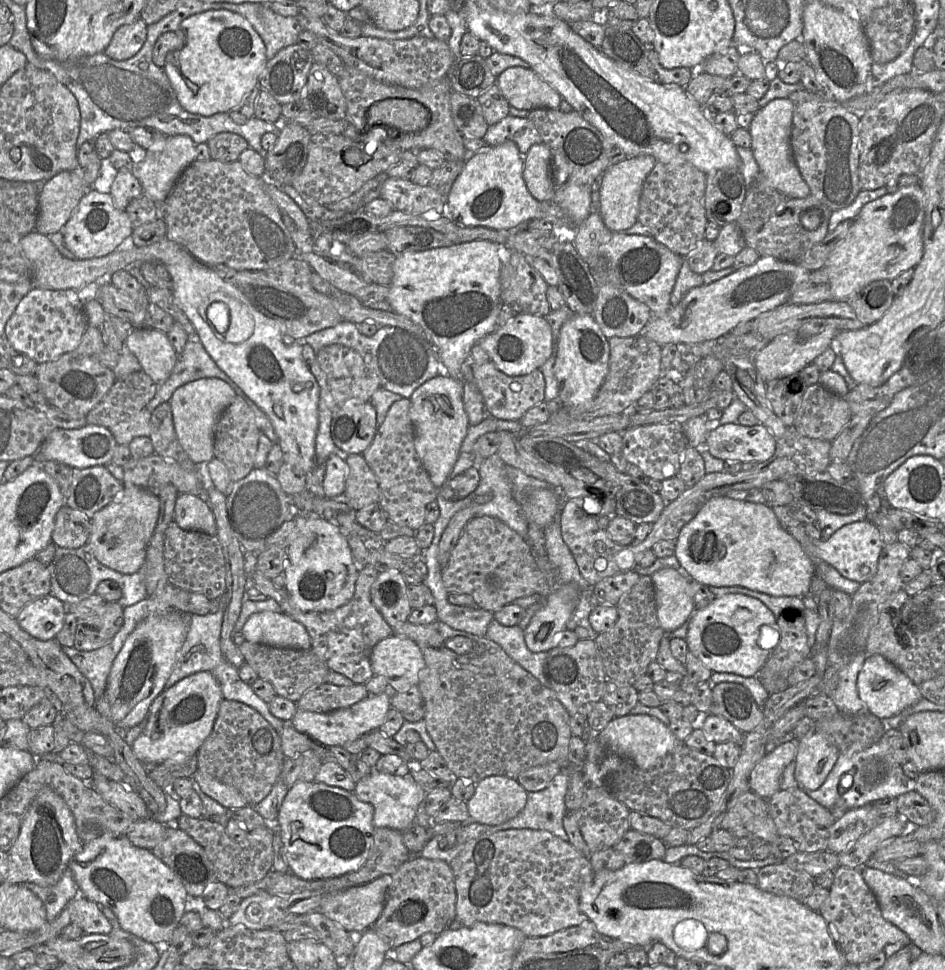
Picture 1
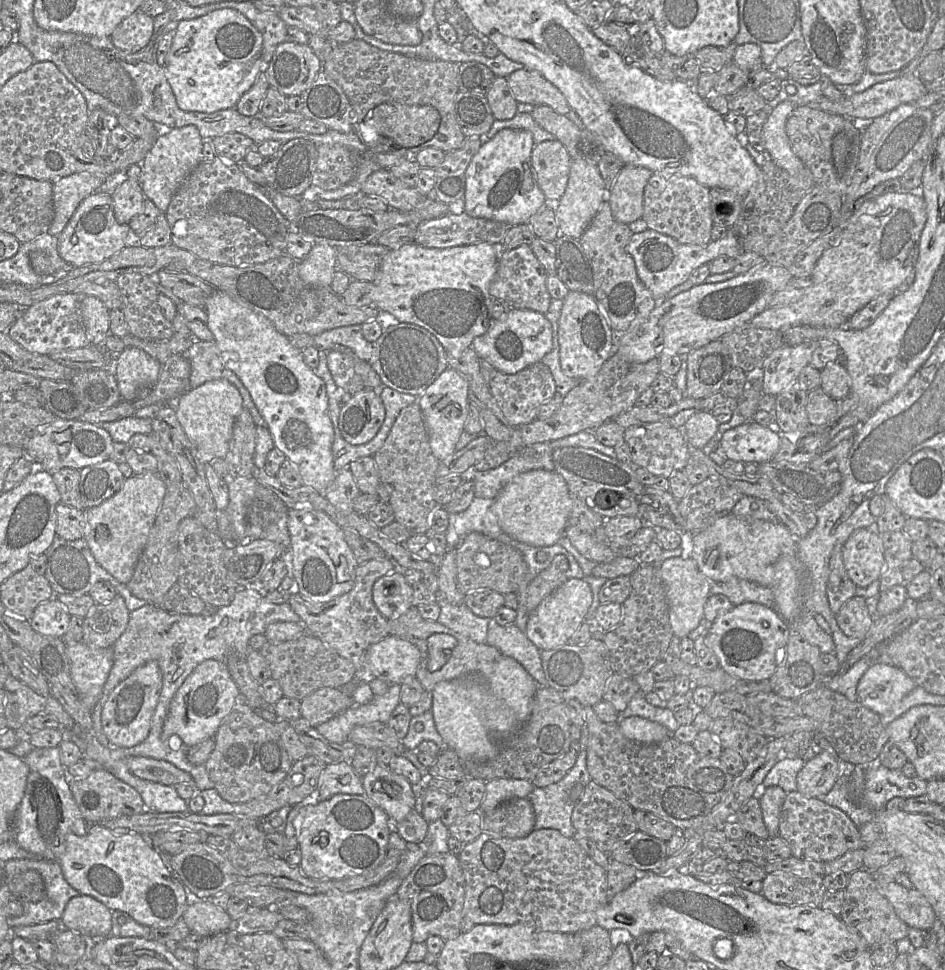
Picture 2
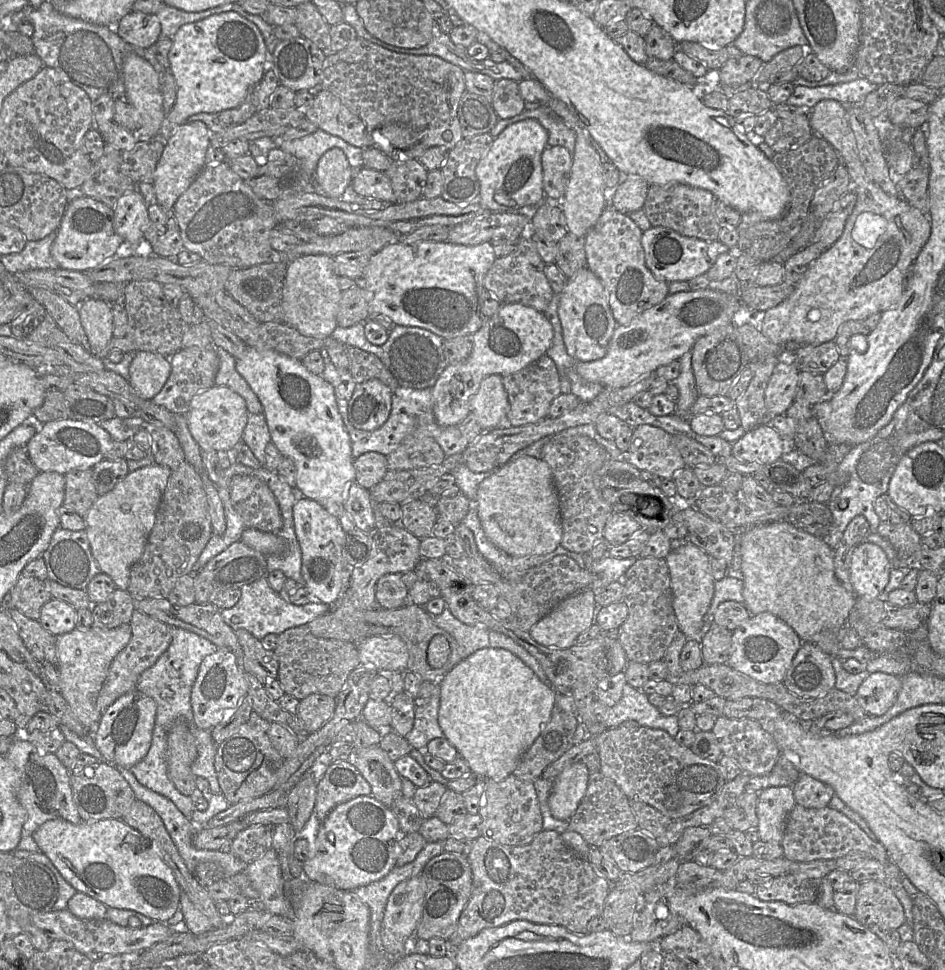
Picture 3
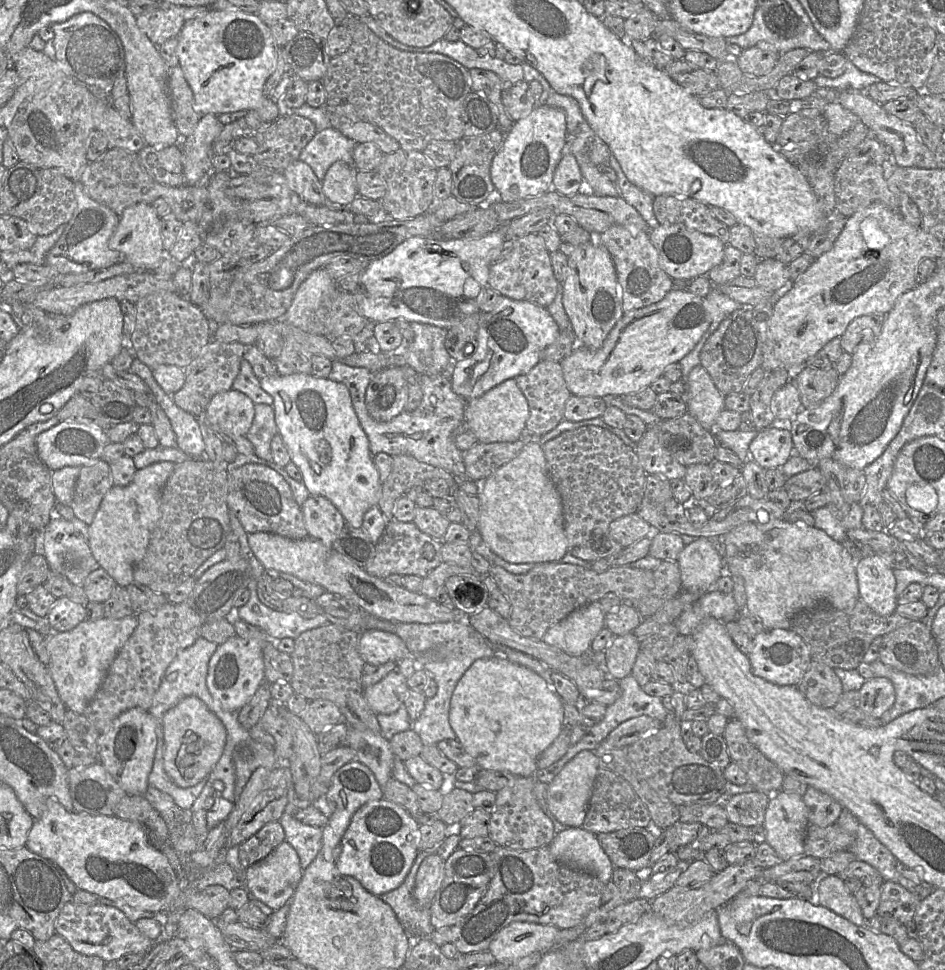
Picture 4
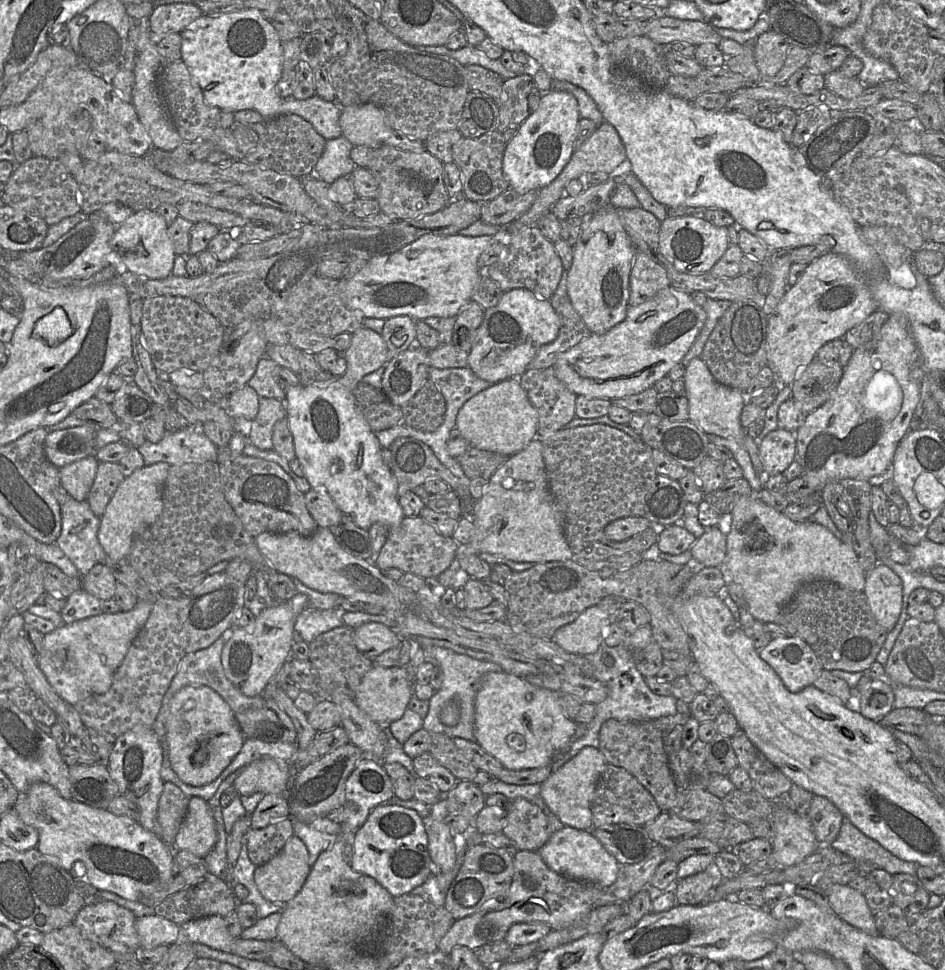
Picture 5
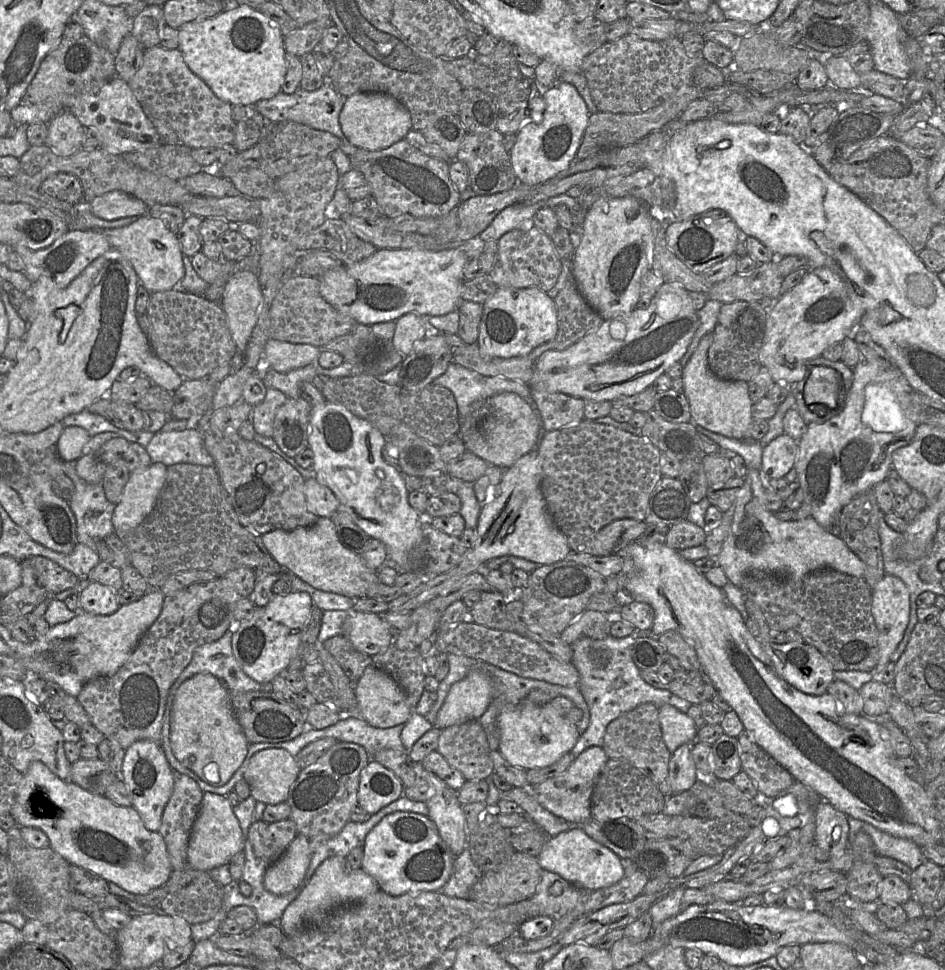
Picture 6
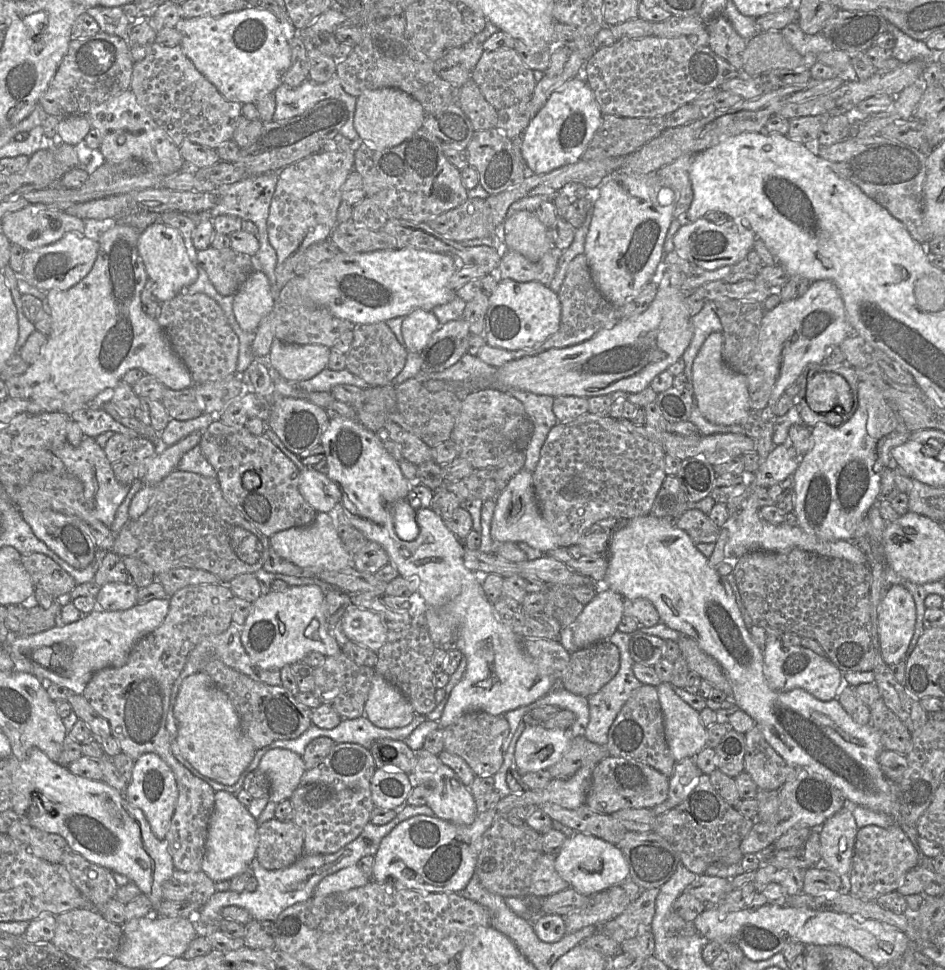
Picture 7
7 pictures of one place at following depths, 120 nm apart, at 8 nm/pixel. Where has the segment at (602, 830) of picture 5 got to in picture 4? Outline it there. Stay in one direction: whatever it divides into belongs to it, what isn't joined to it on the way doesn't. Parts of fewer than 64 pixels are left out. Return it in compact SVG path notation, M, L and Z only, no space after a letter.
M648 827L600 833L597 838L615 867L629 869L639 878L652 874L650 856L656 838Z

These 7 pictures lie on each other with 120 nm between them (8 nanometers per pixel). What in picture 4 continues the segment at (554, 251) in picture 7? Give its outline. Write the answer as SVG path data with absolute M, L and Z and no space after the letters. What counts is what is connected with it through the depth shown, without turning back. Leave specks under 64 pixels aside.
M537 233L513 239L514 247L509 256L490 265L488 286L508 298L528 301L547 308L553 302L559 285L551 266L550 253Z

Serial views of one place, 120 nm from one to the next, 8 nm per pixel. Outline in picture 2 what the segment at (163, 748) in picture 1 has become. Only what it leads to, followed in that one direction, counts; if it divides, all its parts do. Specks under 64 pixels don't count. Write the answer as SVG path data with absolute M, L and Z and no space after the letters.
M209 659L202 662L186 678L175 693L164 722L163 731L161 734L162 740L166 741L171 735L177 735L181 739L182 744L190 748L207 738L214 737L223 720L228 716L233 706L238 702L239 696L239 688L232 679L225 662L214 659Z

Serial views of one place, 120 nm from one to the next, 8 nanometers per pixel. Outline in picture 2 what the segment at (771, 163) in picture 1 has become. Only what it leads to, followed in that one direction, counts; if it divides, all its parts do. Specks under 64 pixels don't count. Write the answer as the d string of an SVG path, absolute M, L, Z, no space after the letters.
M783 101L772 108L761 128L761 138L770 158L791 175L798 175L805 165L793 151L786 132L786 121L794 108L790 101Z

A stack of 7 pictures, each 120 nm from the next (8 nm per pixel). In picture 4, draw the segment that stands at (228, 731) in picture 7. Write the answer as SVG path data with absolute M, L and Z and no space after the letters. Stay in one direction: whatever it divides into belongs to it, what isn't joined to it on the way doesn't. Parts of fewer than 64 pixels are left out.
M187 696L169 709L163 717L163 763L170 780L189 788L207 777L221 758L227 731L221 720L196 696Z

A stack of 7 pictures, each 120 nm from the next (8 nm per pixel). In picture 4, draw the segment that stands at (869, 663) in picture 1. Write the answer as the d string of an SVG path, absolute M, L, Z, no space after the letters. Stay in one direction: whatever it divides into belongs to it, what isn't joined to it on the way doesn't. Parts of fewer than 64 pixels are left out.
M873 677L859 689L859 708L866 714L880 718L896 698L893 683L884 677Z

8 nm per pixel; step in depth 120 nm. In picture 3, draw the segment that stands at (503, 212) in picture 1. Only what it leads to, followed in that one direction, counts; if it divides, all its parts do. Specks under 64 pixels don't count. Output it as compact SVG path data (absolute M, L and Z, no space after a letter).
M532 118L508 125L494 138L475 168L480 185L478 202L485 210L532 215L532 210L544 202L541 155L547 139L546 129Z

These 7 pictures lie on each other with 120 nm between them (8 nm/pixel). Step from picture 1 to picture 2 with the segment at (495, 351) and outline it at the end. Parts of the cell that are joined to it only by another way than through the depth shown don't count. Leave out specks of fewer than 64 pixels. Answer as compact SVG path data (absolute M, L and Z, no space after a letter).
M510 308L502 318L496 319L487 333L473 340L472 348L480 359L488 361L497 371L516 374L542 361L552 350L552 325L543 313Z

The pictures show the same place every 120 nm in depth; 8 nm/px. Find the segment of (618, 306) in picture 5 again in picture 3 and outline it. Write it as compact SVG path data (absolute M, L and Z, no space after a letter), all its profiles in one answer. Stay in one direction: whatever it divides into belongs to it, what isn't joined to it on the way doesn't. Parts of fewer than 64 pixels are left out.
M587 266L581 268L567 279L559 295L558 315L567 353L578 362L603 358L618 324L612 315L604 286L599 278Z

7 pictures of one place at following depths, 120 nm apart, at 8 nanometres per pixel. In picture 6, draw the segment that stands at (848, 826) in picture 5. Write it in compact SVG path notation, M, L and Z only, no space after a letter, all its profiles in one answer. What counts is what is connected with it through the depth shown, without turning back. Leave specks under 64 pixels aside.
M848 816L848 823L849 846L856 834L860 831L864 831L871 836L878 856L898 860L909 866L912 870L916 870L923 863L927 862L921 847L909 839L893 836L879 830L868 822L850 816Z

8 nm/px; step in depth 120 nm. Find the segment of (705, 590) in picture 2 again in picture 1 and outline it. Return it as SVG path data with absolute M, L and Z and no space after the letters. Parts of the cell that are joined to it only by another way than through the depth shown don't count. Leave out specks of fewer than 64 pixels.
M662 568L651 577L659 623L665 632L672 632L696 612L689 580L673 568Z

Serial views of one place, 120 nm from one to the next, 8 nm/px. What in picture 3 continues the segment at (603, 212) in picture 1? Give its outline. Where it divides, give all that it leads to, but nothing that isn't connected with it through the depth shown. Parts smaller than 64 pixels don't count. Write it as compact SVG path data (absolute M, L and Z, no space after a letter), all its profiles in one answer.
M627 176L617 185L611 198L611 206L624 214L643 209L649 186L643 178Z

